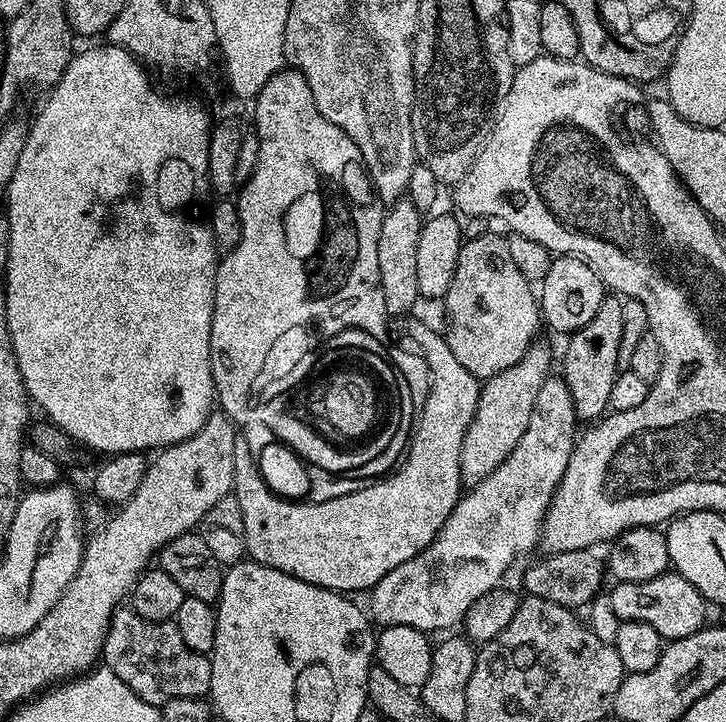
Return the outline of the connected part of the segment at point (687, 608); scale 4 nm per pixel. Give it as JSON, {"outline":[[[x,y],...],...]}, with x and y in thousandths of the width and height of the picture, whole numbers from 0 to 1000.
{"outline":[[[930,789],[913,792],[906,801],[895,801],[890,806],[848,806],[842,810],[839,831],[846,850],[853,860],[872,859],[873,861],[890,861],[906,873],[906,878],[917,889],[945,884],[971,868],[977,838],[967,823],[945,806],[937,794]]]}

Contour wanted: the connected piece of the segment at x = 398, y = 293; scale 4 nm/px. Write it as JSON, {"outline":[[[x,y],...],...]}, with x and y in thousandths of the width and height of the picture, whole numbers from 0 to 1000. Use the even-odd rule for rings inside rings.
{"outline":[[[562,274],[547,277],[529,295],[526,319],[521,324],[521,374],[532,429],[540,440],[551,440],[566,434],[562,431],[572,424],[573,416],[580,414],[576,402],[576,330],[580,309],[580,289]]]}

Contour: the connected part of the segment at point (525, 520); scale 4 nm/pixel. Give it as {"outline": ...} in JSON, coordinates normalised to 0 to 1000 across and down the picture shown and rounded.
{"outline":[[[774,524],[755,525],[747,540],[741,540],[741,551],[736,555],[736,573],[730,573],[730,590],[725,590],[725,601],[719,601],[713,618],[708,618],[697,640],[691,640],[686,651],[669,657],[664,668],[658,668],[635,686],[620,717],[587,762],[565,773],[565,778],[543,784],[537,795],[528,798],[510,816],[511,857],[523,867],[570,867],[579,875],[591,878],[627,871],[623,868],[627,864],[629,868],[638,860],[647,839],[653,839],[653,834],[658,834],[664,823],[669,823],[693,805],[689,802],[698,795],[700,785],[720,765],[742,755],[749,713],[766,675],[774,668],[774,657],[780,657],[780,645],[796,608],[793,587],[796,589],[796,578],[791,568],[791,551],[785,548],[780,529]]]}

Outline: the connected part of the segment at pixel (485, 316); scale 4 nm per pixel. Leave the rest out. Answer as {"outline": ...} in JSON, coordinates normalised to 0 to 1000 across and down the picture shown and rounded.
{"outline":[[[668,324],[652,332],[639,332],[634,339],[631,368],[625,374],[625,391],[620,391],[620,402],[609,411],[612,432],[617,436],[617,460],[614,470],[625,496],[647,512],[657,526],[674,526],[691,512],[702,512],[719,490],[736,475],[737,463],[747,454],[747,434],[744,418],[734,395],[713,374],[713,363],[702,357],[702,341],[691,325]]]}

